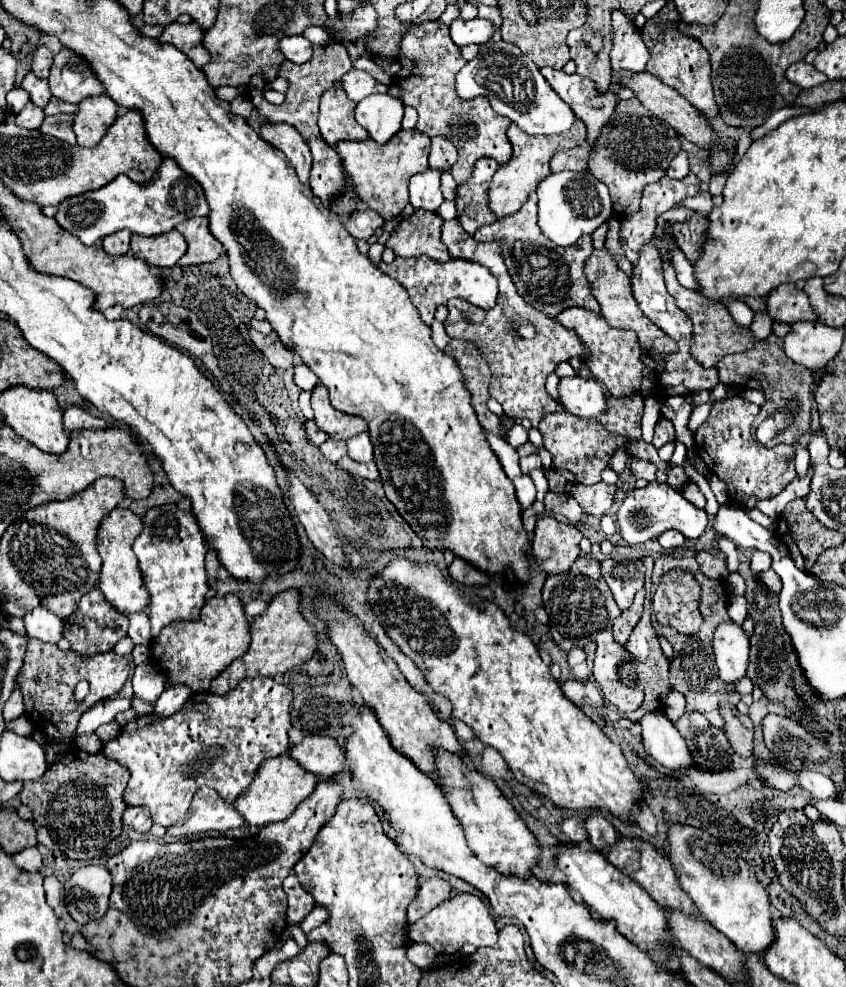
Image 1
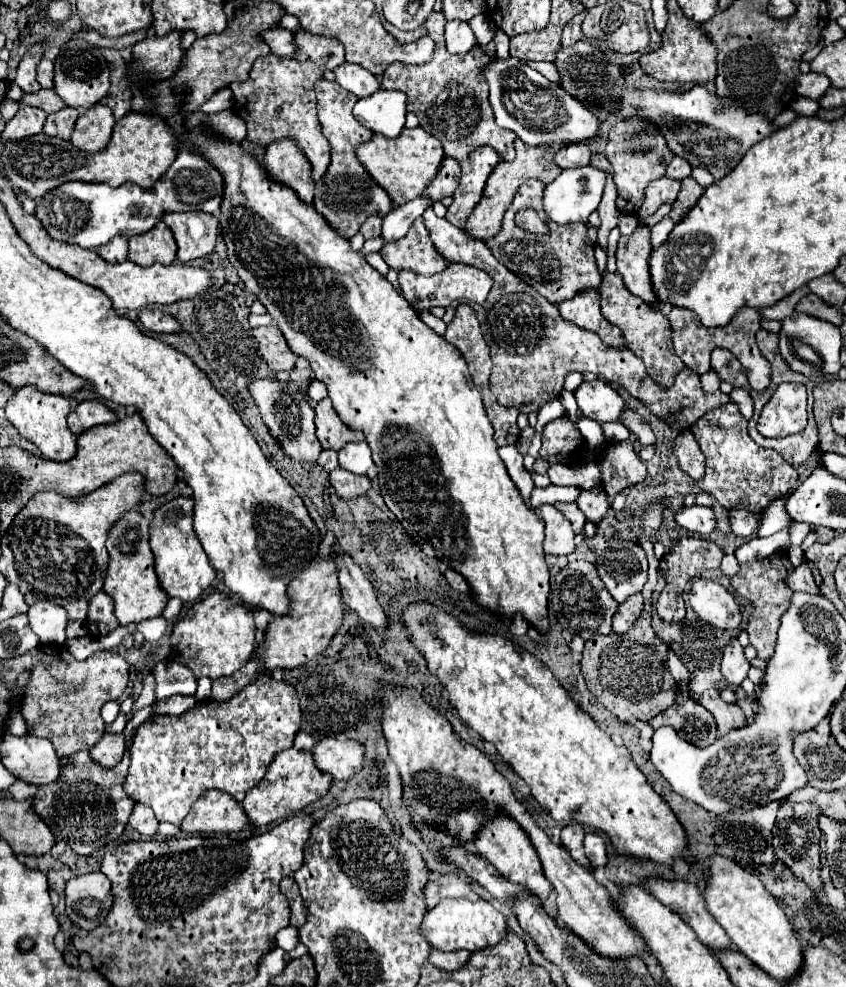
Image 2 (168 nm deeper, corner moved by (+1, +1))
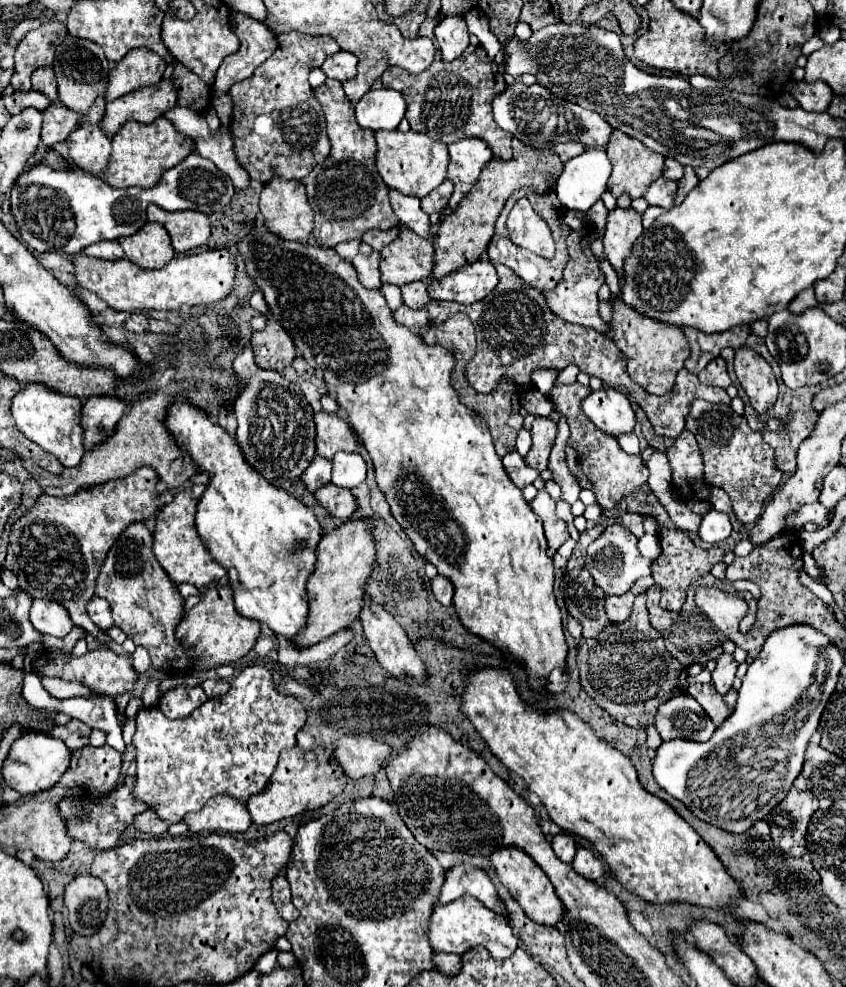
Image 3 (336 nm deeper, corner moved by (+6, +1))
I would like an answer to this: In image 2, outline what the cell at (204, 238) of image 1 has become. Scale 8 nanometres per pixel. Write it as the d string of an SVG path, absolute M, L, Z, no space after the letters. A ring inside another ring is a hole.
M172 212L162 218L178 244L178 260L188 262L214 250L220 234L218 220L206 212Z

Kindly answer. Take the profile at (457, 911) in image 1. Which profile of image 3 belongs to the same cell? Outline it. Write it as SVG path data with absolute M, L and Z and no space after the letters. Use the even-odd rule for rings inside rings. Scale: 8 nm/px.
M461 896L445 906L437 904L431 912L429 930L427 930L431 948L435 952L455 952L465 954L473 946L485 946L493 958L507 958L517 948L519 940L513 934L513 930L507 926L507 918L501 914L495 914L493 910L485 908L481 902L477 902L473 896Z

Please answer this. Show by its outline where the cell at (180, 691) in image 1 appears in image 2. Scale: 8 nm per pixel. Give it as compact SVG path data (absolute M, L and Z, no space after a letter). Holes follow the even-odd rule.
M170 696L166 700L158 700L154 702L152 710L156 714L172 714L172 716L180 716L188 710L192 710L198 704L198 700L194 696Z

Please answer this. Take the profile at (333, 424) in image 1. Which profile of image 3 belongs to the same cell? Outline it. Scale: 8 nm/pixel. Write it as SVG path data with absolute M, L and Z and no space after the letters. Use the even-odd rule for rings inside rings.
M325 410L315 412L315 426L317 426L317 454L325 458L333 458L335 452L345 450L353 452L357 446L357 438L349 424L339 414L329 414Z

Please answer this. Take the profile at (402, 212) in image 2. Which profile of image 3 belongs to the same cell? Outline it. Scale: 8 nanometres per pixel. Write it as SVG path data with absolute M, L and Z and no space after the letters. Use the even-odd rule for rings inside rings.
M373 250L369 256L357 254L357 258L353 258L353 266L355 266L363 286L367 286L367 288L381 288L379 250Z

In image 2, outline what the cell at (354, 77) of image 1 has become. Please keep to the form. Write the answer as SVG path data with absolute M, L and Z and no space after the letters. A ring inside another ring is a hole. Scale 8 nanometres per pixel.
M344 62L338 68L334 68L334 74L336 74L336 82L342 88L346 88L348 92L356 94L358 98L366 98L380 88L374 74L370 74L366 68L358 66L358 64Z

